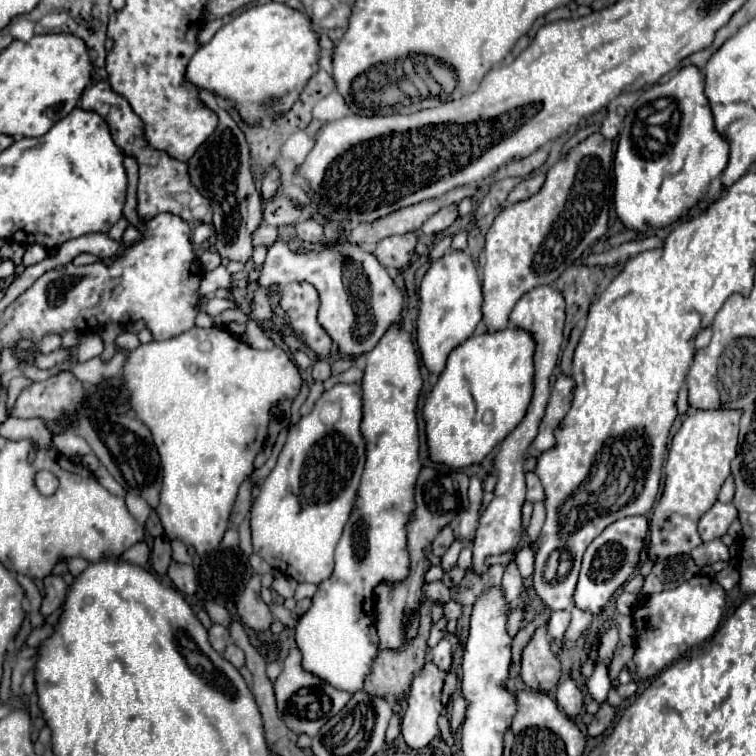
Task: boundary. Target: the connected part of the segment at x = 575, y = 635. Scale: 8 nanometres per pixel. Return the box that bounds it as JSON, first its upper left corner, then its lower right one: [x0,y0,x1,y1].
[563,606,593,646]

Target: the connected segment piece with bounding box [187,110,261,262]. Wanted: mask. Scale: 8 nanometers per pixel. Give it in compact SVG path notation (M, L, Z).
M225 110L219 112L217 130L189 158L187 172L197 192L211 202L213 226L217 232L217 242L215 242L217 252L227 260L247 262L253 254L251 234L261 222L261 196L257 194L253 184L251 156L245 134Z

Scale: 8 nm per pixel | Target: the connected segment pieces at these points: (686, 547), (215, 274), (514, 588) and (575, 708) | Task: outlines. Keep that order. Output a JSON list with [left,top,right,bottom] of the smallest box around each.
[[649,410,741,558],[199,264,233,296],[503,562,523,604],[557,678,583,718]]

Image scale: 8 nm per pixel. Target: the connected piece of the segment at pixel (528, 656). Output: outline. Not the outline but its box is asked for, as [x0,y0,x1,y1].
[521,628,561,692]

